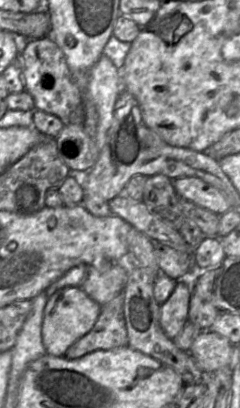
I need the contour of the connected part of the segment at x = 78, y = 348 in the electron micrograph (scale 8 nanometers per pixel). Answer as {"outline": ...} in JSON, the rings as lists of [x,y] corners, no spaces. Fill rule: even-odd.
{"outline":[[[103,306],[93,328],[74,342],[64,357],[80,358],[97,350],[110,350],[128,346],[128,334],[124,314],[112,307]]]}

